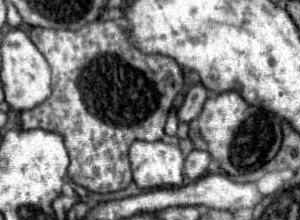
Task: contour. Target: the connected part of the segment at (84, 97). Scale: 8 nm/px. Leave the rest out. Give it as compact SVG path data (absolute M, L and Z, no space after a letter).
M96 20L92 24L86 24L82 30L32 28L30 40L38 46L52 68L52 94L32 110L20 112L22 128L42 128L62 134L70 156L68 178L74 184L102 194L124 190L132 182L128 148L136 140L162 140L172 100L182 92L184 86L182 68L174 58L160 54L142 54L130 42L130 32L114 20Z

